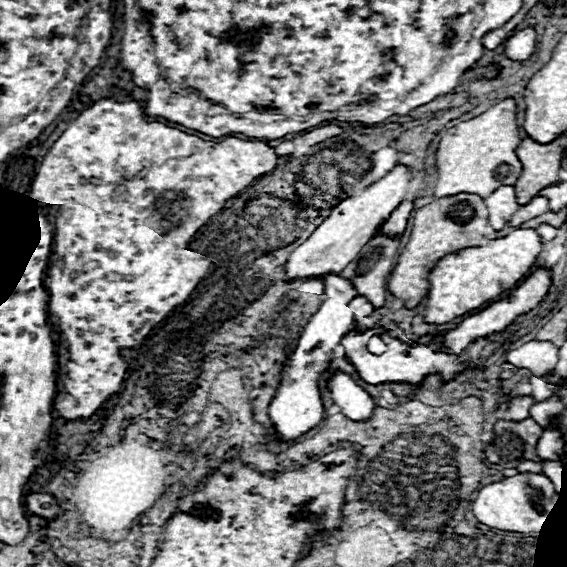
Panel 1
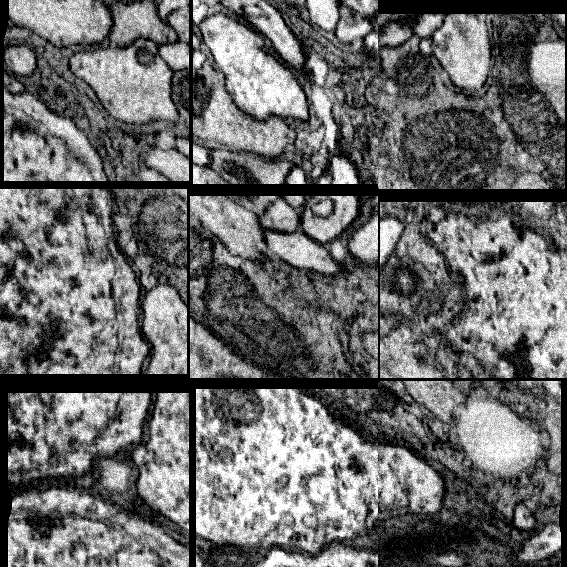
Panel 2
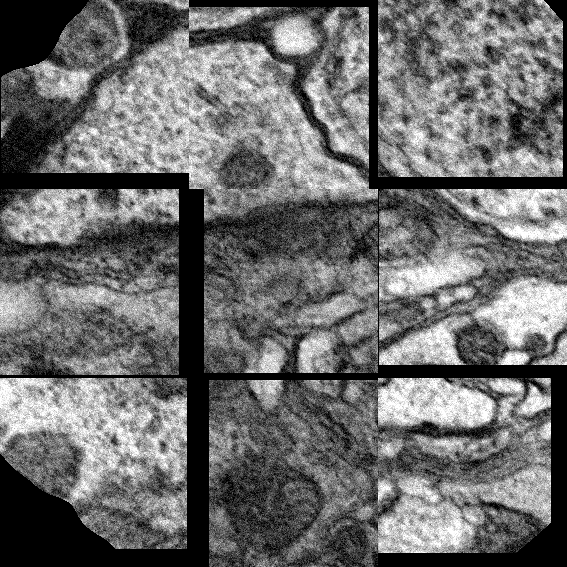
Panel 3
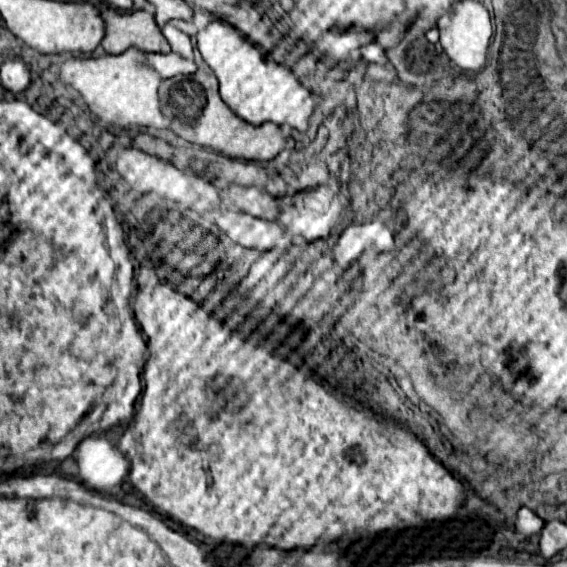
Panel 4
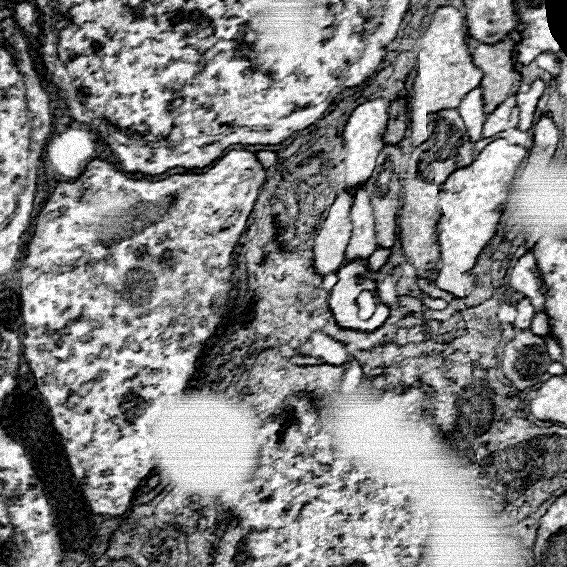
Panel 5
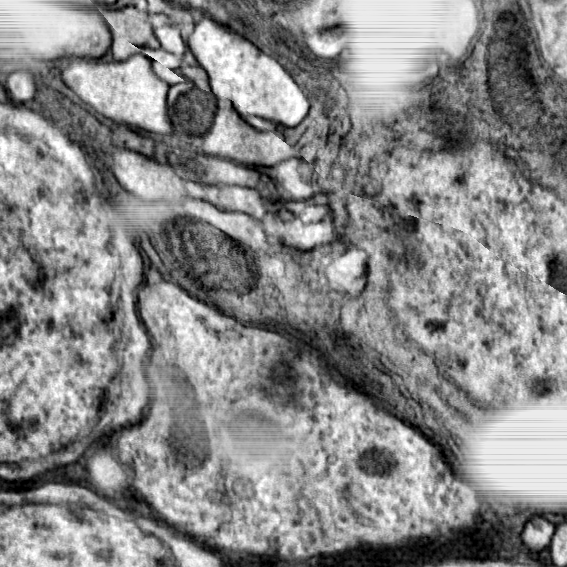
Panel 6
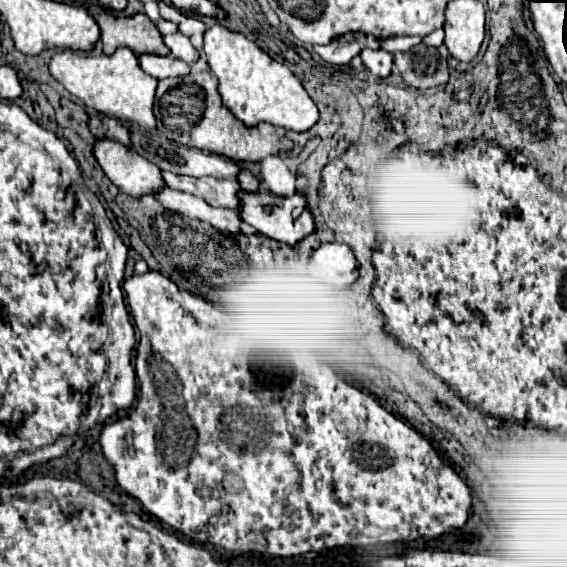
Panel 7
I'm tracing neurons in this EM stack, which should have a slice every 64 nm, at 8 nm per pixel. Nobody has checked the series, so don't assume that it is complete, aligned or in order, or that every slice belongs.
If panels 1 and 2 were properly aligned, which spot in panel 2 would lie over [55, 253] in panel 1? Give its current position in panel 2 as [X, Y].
[289, 541]

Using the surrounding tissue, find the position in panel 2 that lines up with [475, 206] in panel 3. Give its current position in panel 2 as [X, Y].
[94, 201]

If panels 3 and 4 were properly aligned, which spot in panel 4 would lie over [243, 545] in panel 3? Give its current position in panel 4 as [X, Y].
[499, 126]

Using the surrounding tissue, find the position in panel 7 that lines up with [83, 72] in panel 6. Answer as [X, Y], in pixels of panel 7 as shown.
[73, 66]

